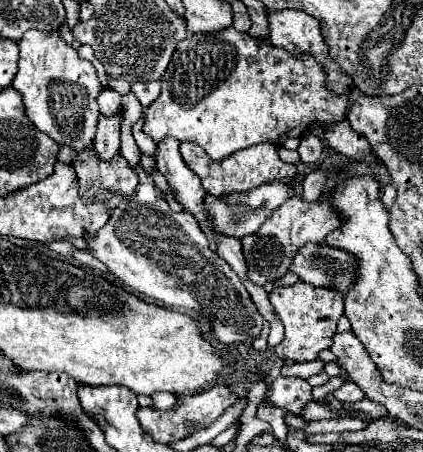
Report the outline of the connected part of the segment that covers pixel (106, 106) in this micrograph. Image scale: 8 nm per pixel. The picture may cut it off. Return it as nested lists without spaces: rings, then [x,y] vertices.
[[[103,90],[101,92],[101,96],[99,96],[99,112],[103,112],[103,114],[123,114],[123,112],[119,112],[119,108],[121,108],[121,94],[117,92],[117,90]]]

